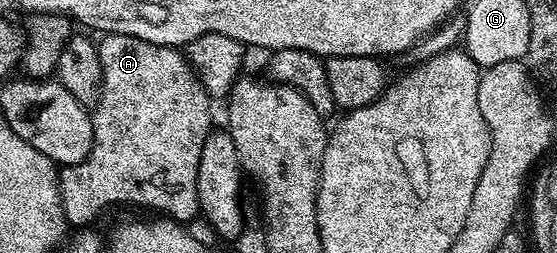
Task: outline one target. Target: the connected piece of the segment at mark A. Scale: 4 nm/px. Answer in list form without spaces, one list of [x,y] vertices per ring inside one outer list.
[[[109,34],[103,35],[101,39],[97,41],[98,53],[100,54],[100,66],[102,67],[102,93],[98,99],[98,104],[92,110],[92,119],[94,122],[94,145],[90,151],[90,156],[84,158],[84,162],[79,164],[67,164],[58,173],[58,189],[60,190],[60,198],[62,199],[62,212],[66,215],[67,225],[74,226],[74,224],[86,224],[82,226],[90,226],[90,223],[101,214],[105,208],[110,208],[113,204],[143,204],[146,208],[155,208],[155,213],[161,214],[163,217],[169,218],[175,222],[187,222],[195,215],[199,215],[200,209],[198,207],[198,191],[196,190],[196,174],[200,170],[200,150],[204,150],[204,142],[212,131],[212,125],[210,125],[210,105],[212,105],[212,99],[209,93],[206,92],[205,86],[201,83],[197,73],[191,67],[187,57],[183,55],[179,49],[176,48],[161,48],[159,44],[153,44],[152,42],[144,42],[140,38],[132,38],[131,36],[111,36]]]

